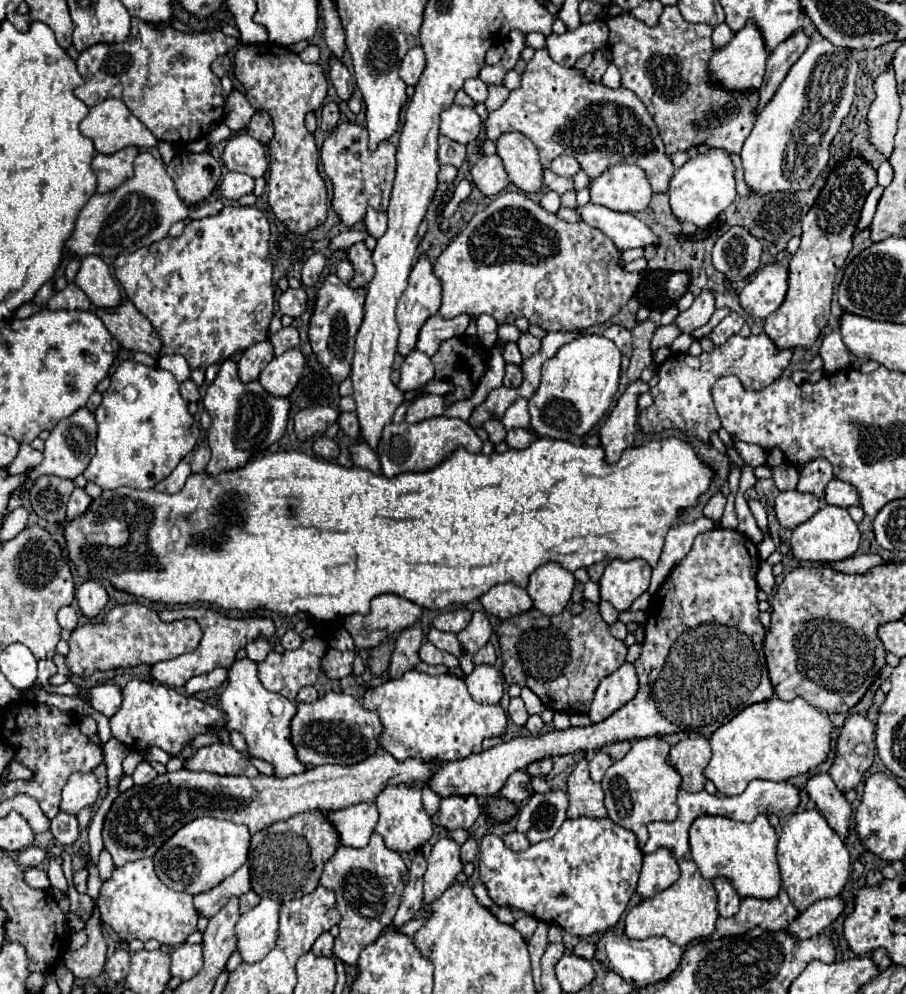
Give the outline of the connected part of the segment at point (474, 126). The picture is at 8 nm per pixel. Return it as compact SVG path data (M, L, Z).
M452 104L440 114L440 134L454 142L470 144L482 132L482 122L474 108Z

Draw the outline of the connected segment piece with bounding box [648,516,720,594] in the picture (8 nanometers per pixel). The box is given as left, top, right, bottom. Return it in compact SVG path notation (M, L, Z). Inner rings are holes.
M706 516L698 518L692 524L672 526L668 536L666 536L666 544L664 544L660 562L658 562L658 566L652 572L652 582L650 582L650 590L648 592L654 594L658 590L658 586L664 582L664 578L670 574L670 570L686 556L686 552L690 552L692 542L694 542L694 538L700 532L706 532L706 530L716 528L716 526L720 526L720 520L710 520Z

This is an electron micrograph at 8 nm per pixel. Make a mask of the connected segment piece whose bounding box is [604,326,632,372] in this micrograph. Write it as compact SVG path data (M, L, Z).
M610 326L606 332L604 332L606 338L610 338L622 352L622 372L626 372L628 368L628 360L630 360L630 354L632 354L632 334L628 328L624 326Z

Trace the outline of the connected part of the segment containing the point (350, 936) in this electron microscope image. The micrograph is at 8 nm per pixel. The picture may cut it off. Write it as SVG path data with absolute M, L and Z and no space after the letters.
M372 834L370 844L366 848L346 848L338 846L336 854L326 862L320 884L336 894L336 908L342 914L340 920L340 934L334 942L334 954L350 964L356 966L356 958L364 946L372 944L388 926L400 906L400 896L406 884L408 868L402 856L390 850L380 834Z

